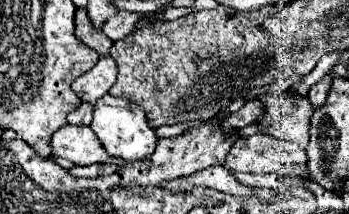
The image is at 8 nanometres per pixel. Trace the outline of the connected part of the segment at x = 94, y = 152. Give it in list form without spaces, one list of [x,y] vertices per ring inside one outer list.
[[[63,126],[51,138],[53,156],[63,156],[73,164],[95,164],[95,162],[109,162],[117,166],[125,166],[127,160],[113,158],[99,146],[99,138],[91,134],[89,126]]]

